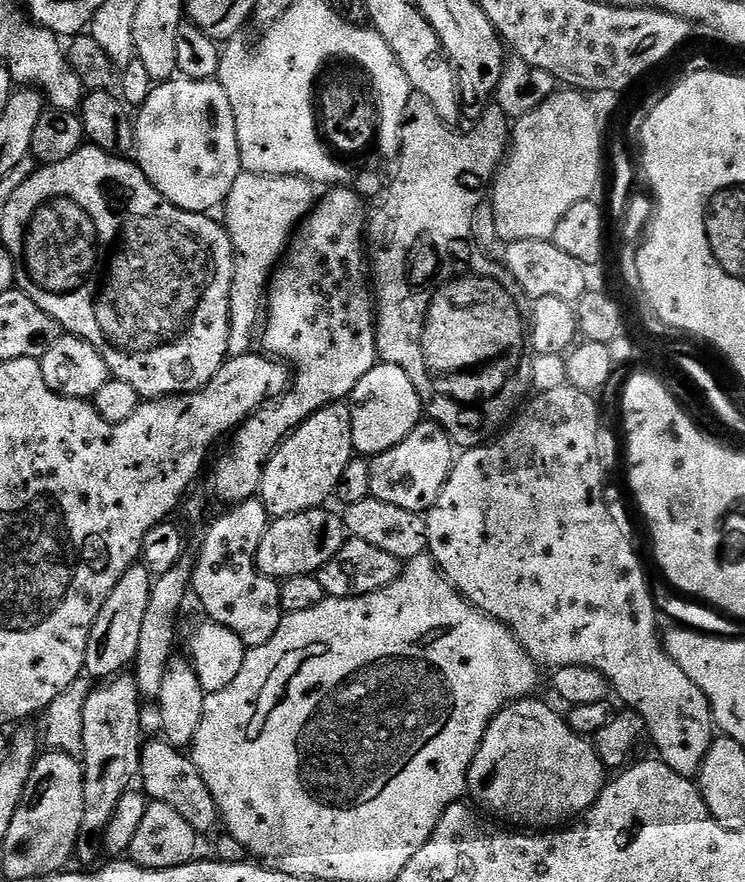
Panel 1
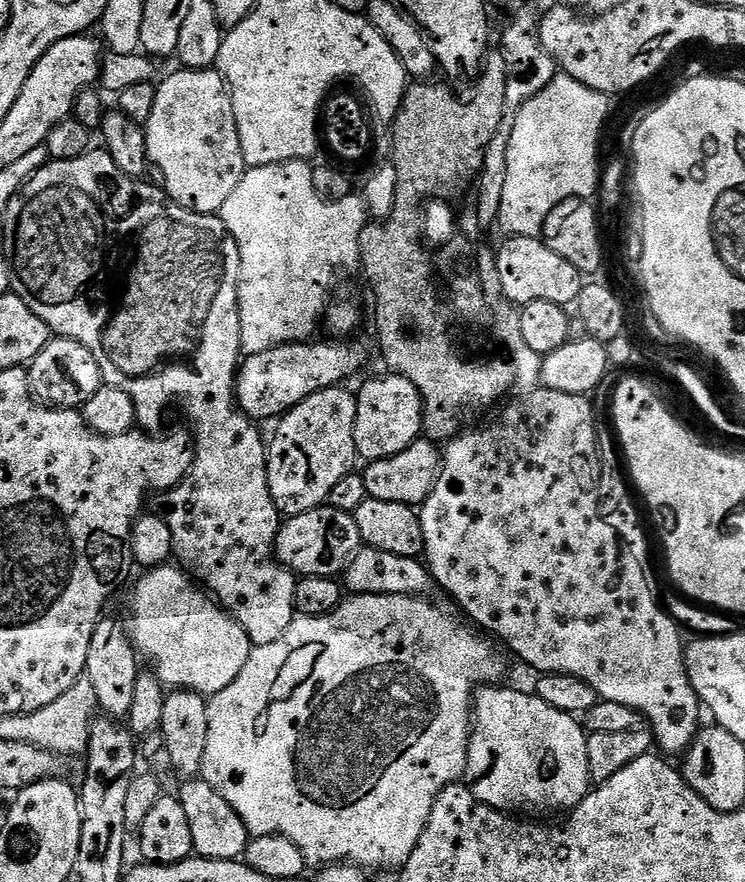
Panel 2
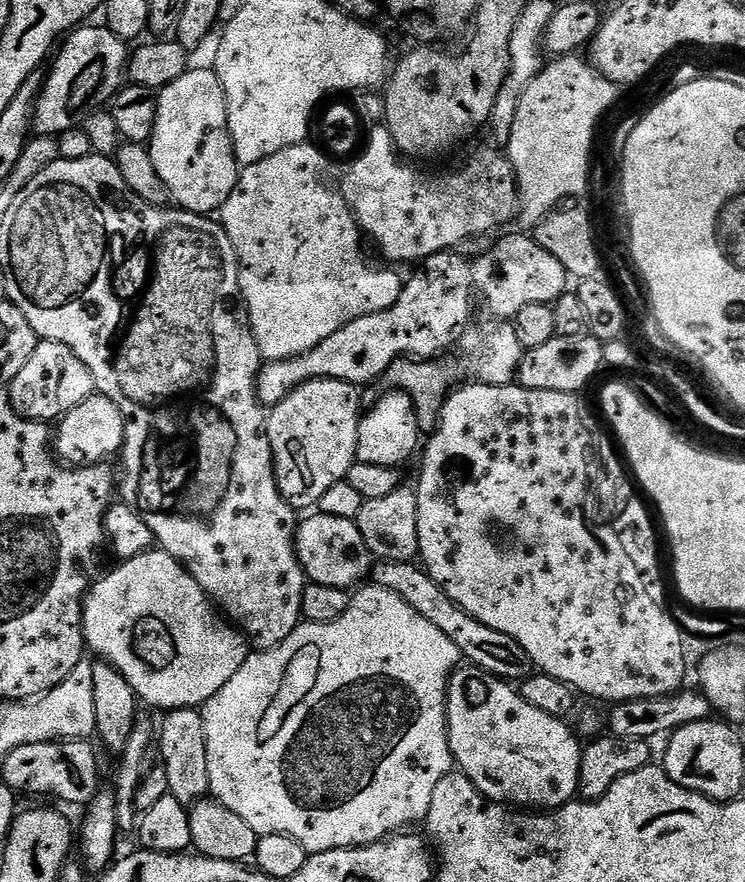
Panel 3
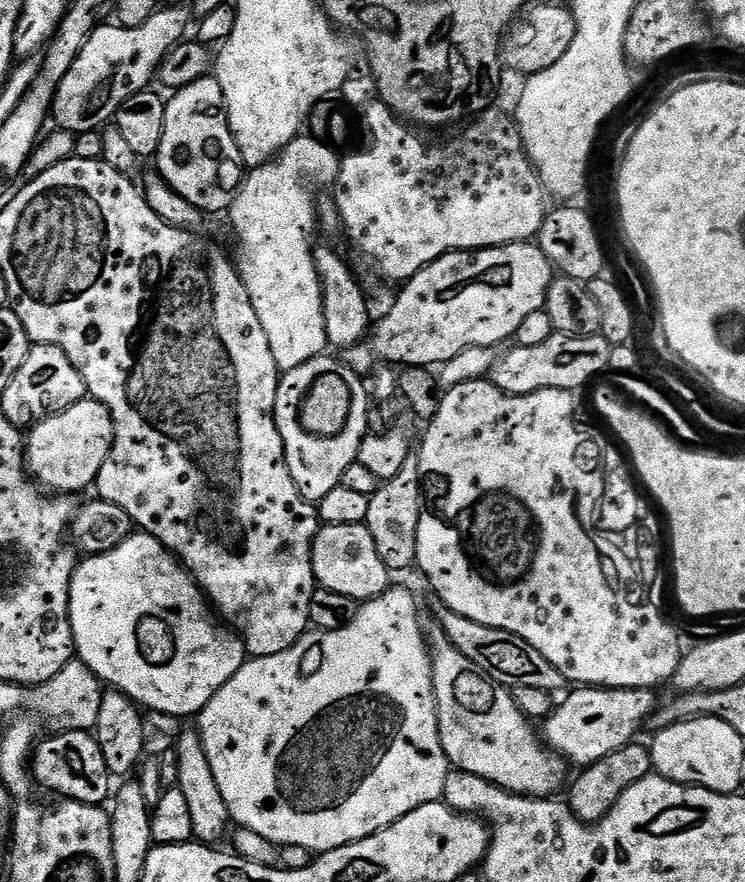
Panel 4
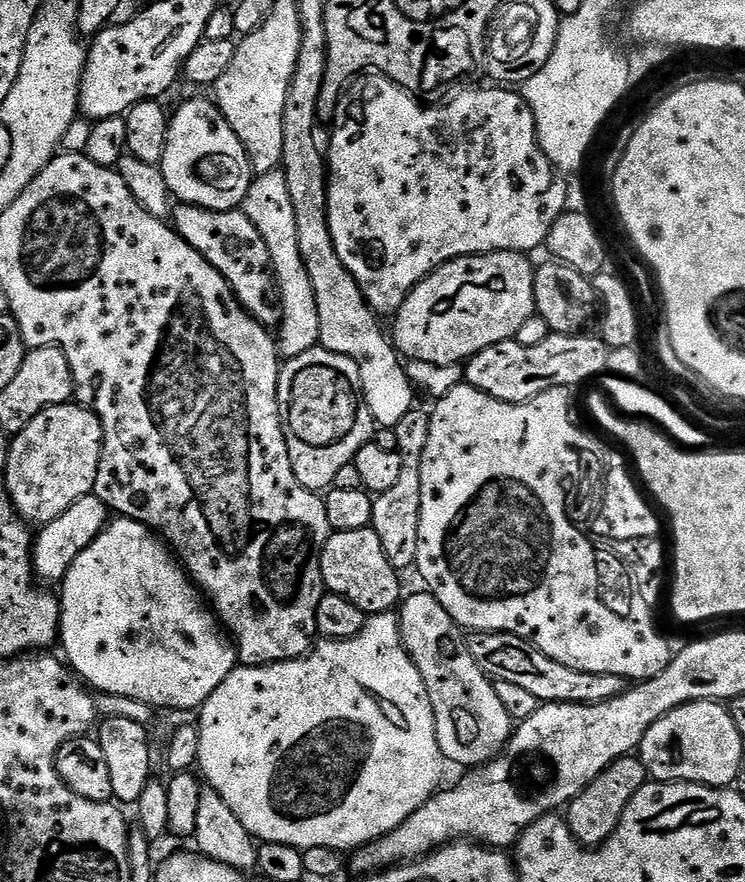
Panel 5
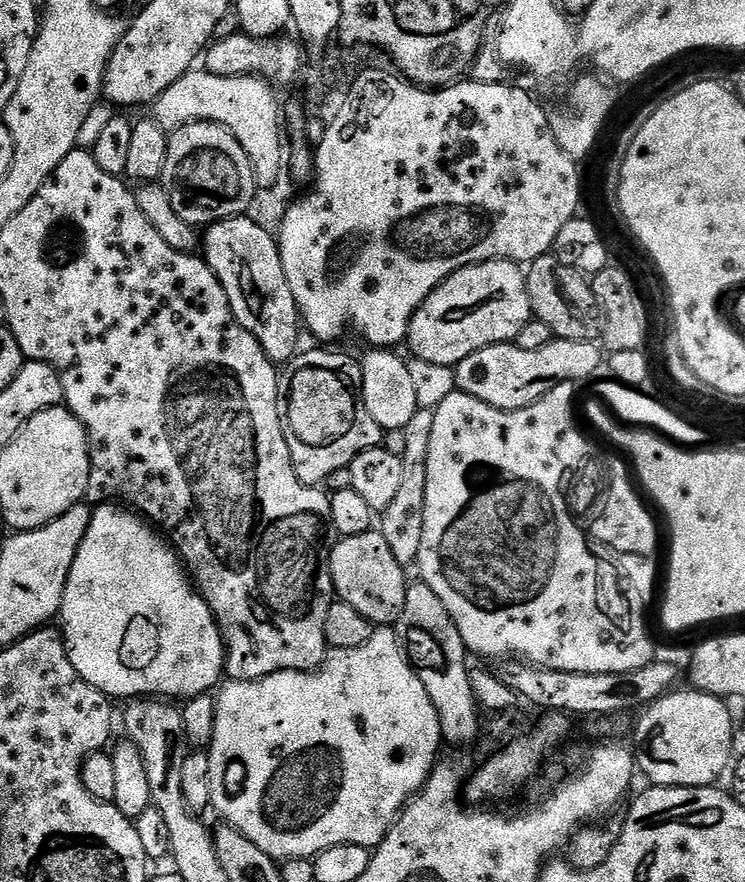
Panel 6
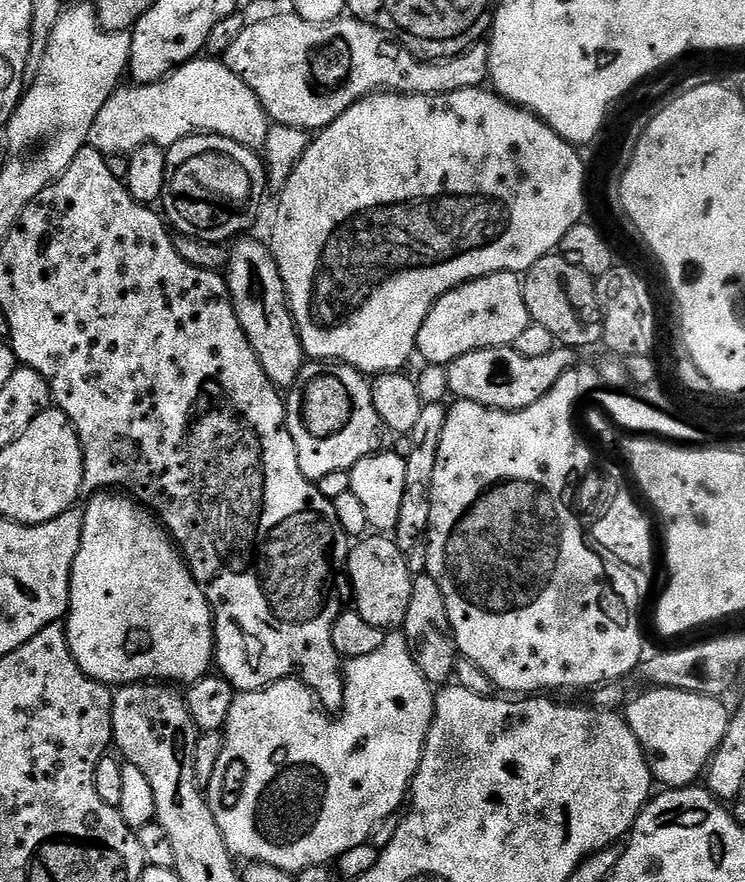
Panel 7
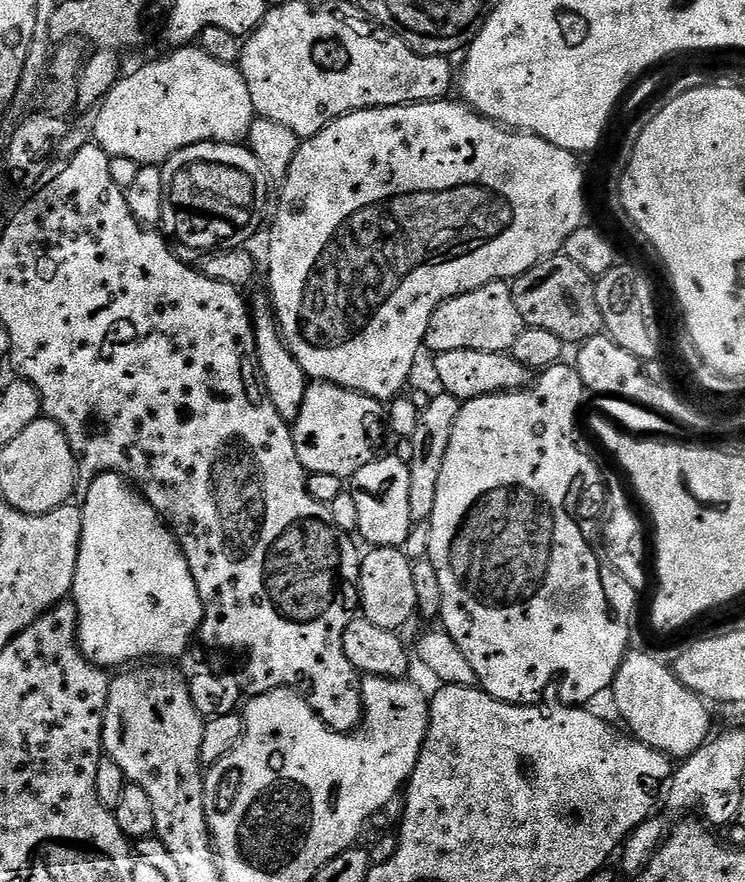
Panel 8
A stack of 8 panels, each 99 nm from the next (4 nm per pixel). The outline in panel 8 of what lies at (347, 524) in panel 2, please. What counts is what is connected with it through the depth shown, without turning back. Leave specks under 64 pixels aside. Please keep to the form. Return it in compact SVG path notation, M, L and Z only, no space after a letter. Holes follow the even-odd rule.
M372 548L363 553L360 561L360 602L358 608L365 618L374 622L374 626L400 630L403 629L403 624L412 615L417 615L418 590L414 588L414 570L412 566L413 561L408 560L407 554L400 548Z

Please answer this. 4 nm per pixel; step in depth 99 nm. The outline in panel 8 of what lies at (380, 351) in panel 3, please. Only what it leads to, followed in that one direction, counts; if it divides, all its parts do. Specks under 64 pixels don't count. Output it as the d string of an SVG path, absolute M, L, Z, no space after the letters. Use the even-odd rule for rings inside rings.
M497 282L494 284L487 284L478 290L470 290L466 294L456 296L452 300L447 300L442 306L438 306L438 310L430 318L430 326L428 333L424 339L427 351L432 351L432 354L439 354L441 352L449 352L450 350L486 350L487 352L508 352L514 346L514 342L518 342L518 334L523 332L526 325L523 318L518 314L518 306L514 306L514 298L512 297L511 287L507 283Z

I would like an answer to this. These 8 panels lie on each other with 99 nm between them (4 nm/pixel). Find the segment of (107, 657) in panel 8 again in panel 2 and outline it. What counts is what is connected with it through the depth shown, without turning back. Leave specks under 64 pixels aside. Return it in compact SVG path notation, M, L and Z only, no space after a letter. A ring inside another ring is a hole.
M161 566L145 571L143 575L132 592L130 635L137 653L141 657L150 655L152 632L160 632L160 661L154 665L154 671L165 689L196 692L205 698L226 690L226 686L230 686L230 682L234 682L234 678L242 674L242 666L246 666L252 653L254 645L246 630L242 630L239 622L224 611L207 591L197 587L187 571L176 566Z

